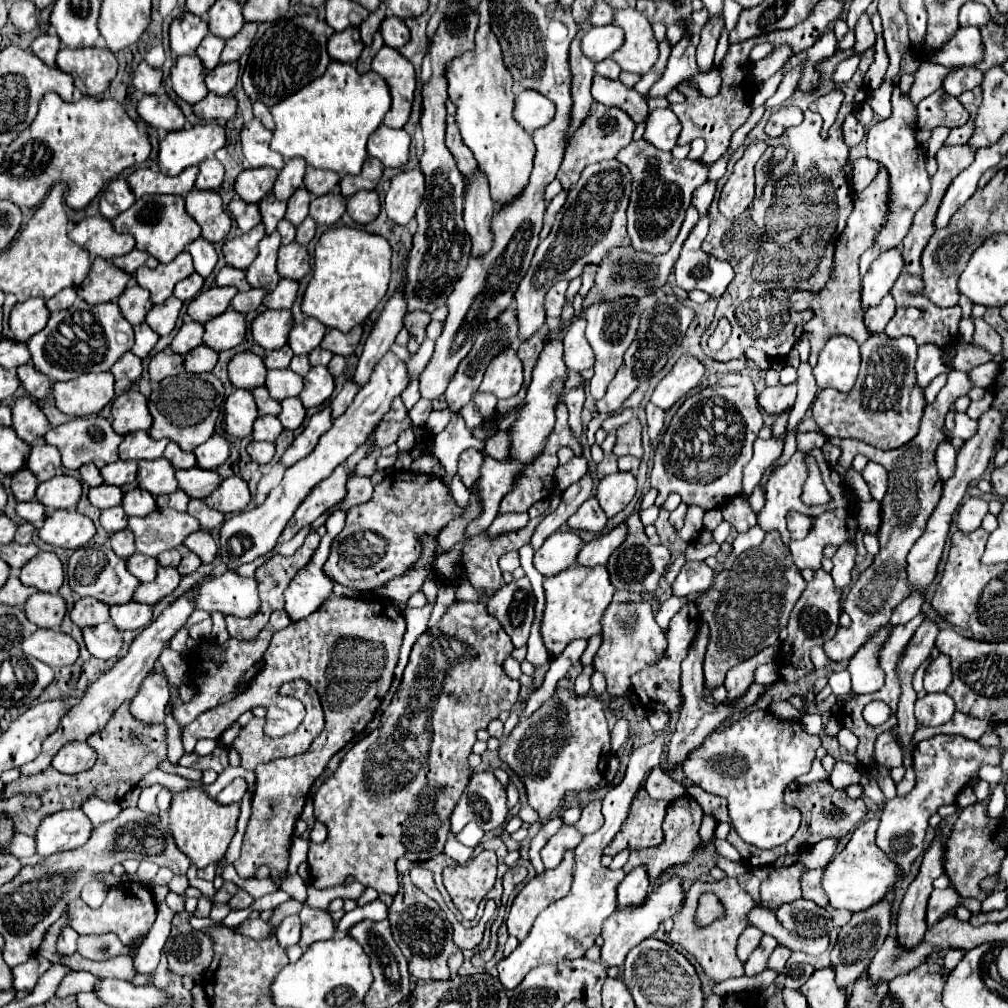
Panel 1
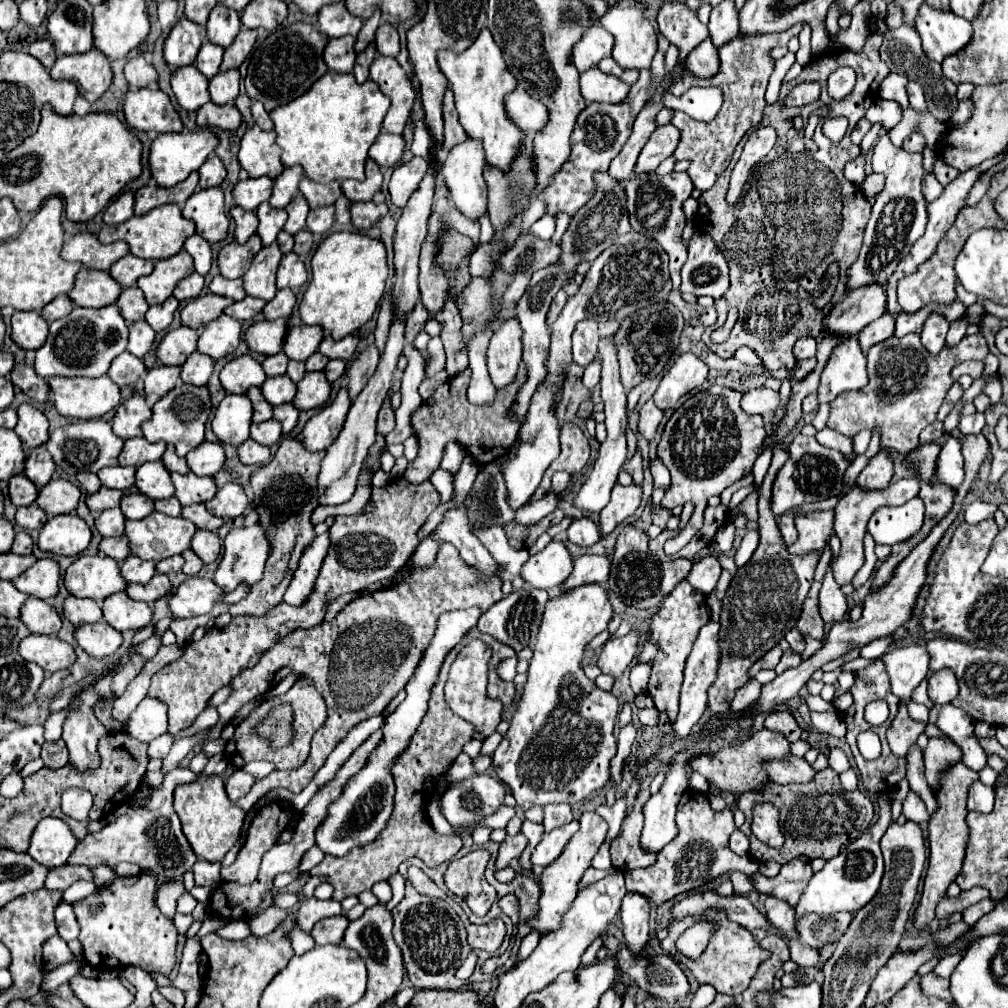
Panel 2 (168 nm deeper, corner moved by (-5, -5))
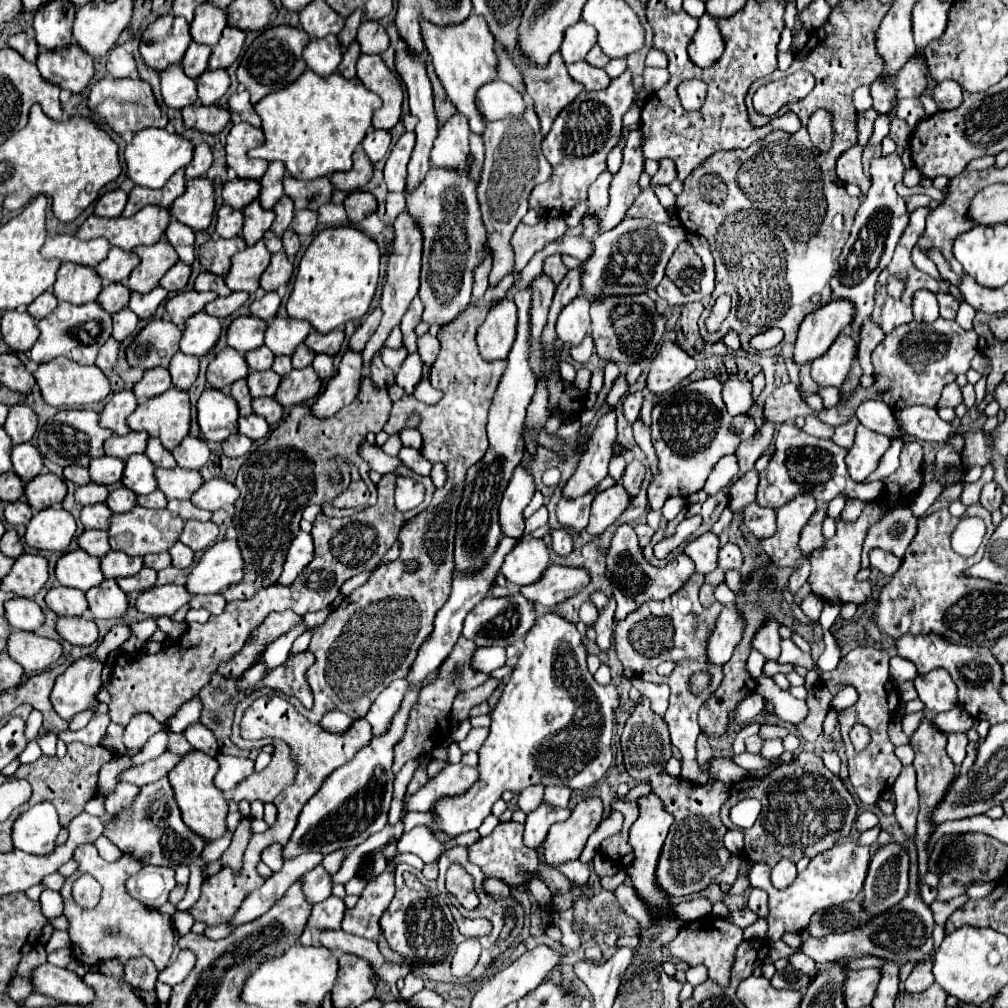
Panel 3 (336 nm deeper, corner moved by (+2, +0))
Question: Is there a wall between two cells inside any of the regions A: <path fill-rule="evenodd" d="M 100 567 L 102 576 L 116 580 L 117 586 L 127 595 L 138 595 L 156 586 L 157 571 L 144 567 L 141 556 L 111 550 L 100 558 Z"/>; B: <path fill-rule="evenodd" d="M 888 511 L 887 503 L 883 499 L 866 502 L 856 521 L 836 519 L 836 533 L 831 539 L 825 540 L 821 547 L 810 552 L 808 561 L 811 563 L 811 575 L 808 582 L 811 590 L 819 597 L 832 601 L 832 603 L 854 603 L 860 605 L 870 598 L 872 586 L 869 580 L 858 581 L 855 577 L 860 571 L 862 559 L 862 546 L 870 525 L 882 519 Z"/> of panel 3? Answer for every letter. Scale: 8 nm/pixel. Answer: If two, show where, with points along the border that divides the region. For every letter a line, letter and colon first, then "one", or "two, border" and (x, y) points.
A: two, border (143, 568), (131, 576), (115, 579)
B: one

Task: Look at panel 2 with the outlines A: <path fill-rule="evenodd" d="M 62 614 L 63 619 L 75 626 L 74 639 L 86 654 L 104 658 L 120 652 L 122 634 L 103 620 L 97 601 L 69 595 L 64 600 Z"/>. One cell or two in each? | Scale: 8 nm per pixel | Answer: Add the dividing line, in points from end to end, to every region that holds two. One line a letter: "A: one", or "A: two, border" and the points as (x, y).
A: two, border (102, 619), (95, 622), (82, 623), (75, 627)

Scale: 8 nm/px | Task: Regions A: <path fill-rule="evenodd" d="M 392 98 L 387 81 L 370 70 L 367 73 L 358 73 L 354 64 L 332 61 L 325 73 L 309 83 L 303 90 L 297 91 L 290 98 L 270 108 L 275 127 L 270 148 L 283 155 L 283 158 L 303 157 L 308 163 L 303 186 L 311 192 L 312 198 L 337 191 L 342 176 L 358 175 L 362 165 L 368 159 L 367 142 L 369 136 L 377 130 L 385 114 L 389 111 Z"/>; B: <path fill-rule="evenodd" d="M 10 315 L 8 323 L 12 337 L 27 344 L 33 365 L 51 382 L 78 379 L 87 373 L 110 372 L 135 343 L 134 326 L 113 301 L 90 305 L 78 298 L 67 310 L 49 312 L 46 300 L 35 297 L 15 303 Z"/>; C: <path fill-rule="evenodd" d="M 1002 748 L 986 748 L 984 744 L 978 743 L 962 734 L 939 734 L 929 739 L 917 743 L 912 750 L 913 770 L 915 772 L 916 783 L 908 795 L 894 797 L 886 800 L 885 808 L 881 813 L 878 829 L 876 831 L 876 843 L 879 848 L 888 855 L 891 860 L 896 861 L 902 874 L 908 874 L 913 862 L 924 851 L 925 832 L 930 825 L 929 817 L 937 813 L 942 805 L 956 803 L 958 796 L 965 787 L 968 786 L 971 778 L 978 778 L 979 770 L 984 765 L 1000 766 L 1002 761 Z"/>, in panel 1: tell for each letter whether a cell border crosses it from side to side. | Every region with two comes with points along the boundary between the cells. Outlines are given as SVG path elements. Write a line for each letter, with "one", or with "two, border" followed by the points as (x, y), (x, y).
A: two, border (308, 166), (312, 165), (317, 168), (333, 170), (341, 176)
B: two, border (52, 312), (45, 326), (27, 343)
C: one

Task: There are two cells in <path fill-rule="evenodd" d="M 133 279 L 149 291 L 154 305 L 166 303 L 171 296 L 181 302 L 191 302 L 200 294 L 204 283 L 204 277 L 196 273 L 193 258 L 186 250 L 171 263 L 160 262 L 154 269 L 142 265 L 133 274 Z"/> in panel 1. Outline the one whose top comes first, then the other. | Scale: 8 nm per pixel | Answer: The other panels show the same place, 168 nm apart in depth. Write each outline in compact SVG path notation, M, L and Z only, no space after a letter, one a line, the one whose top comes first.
M185 250L171 263L163 264L160 262L154 269L142 265L133 274L133 279L136 284L149 291L154 305L161 305L174 296L175 285L193 273L196 273L193 258Z
M193 273L188 276L187 279L183 279L182 282L177 283L174 289L174 296L177 297L181 302L192 301L200 294L204 283L204 277Z

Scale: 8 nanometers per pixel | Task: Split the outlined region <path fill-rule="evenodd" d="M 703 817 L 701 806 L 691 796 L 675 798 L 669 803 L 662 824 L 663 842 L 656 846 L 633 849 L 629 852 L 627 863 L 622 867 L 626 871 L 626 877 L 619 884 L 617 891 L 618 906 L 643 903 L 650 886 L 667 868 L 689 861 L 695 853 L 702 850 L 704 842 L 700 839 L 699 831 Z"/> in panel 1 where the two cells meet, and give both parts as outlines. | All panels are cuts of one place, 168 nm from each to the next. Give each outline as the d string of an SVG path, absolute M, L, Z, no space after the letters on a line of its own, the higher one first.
M691 796L675 798L667 806L667 812L663 818L663 842L652 847L630 850L627 863L625 863L622 869L626 871L626 874L629 874L635 867L645 865L648 869L650 882L654 884L667 868L689 861L695 853L702 850L704 842L700 839L699 831L703 817L704 813L701 810L701 806Z
M639 865L631 870L619 884L617 891L618 906L630 906L643 903L651 886L648 869Z

